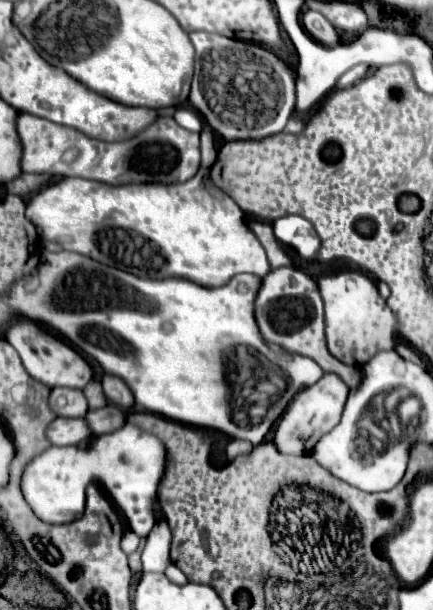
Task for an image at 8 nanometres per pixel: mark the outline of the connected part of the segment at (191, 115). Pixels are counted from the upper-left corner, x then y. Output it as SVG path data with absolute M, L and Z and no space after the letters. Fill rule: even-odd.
M182 106L174 112L174 120L184 126L186 130L194 130L194 132L200 132L202 130L202 118L198 116L198 112L194 108L188 108L188 106Z

